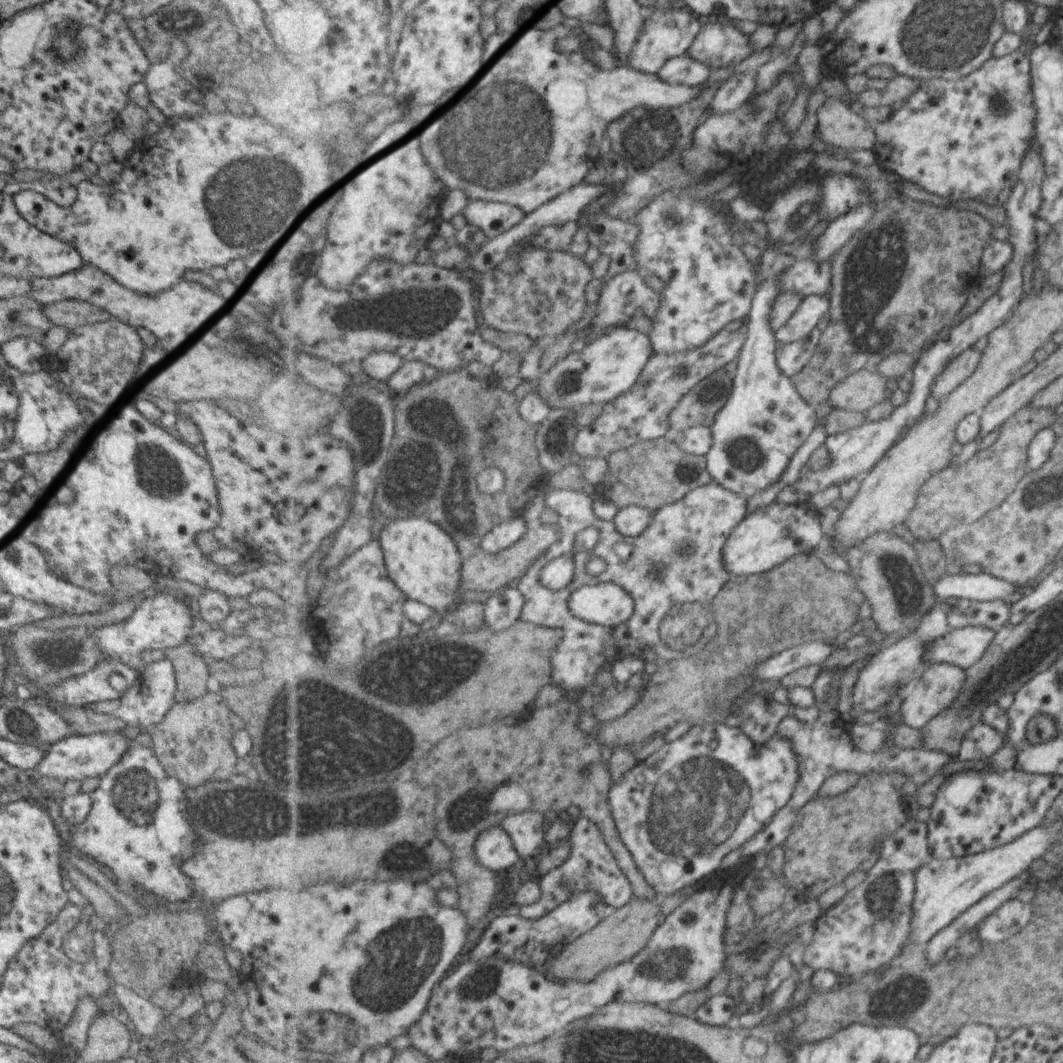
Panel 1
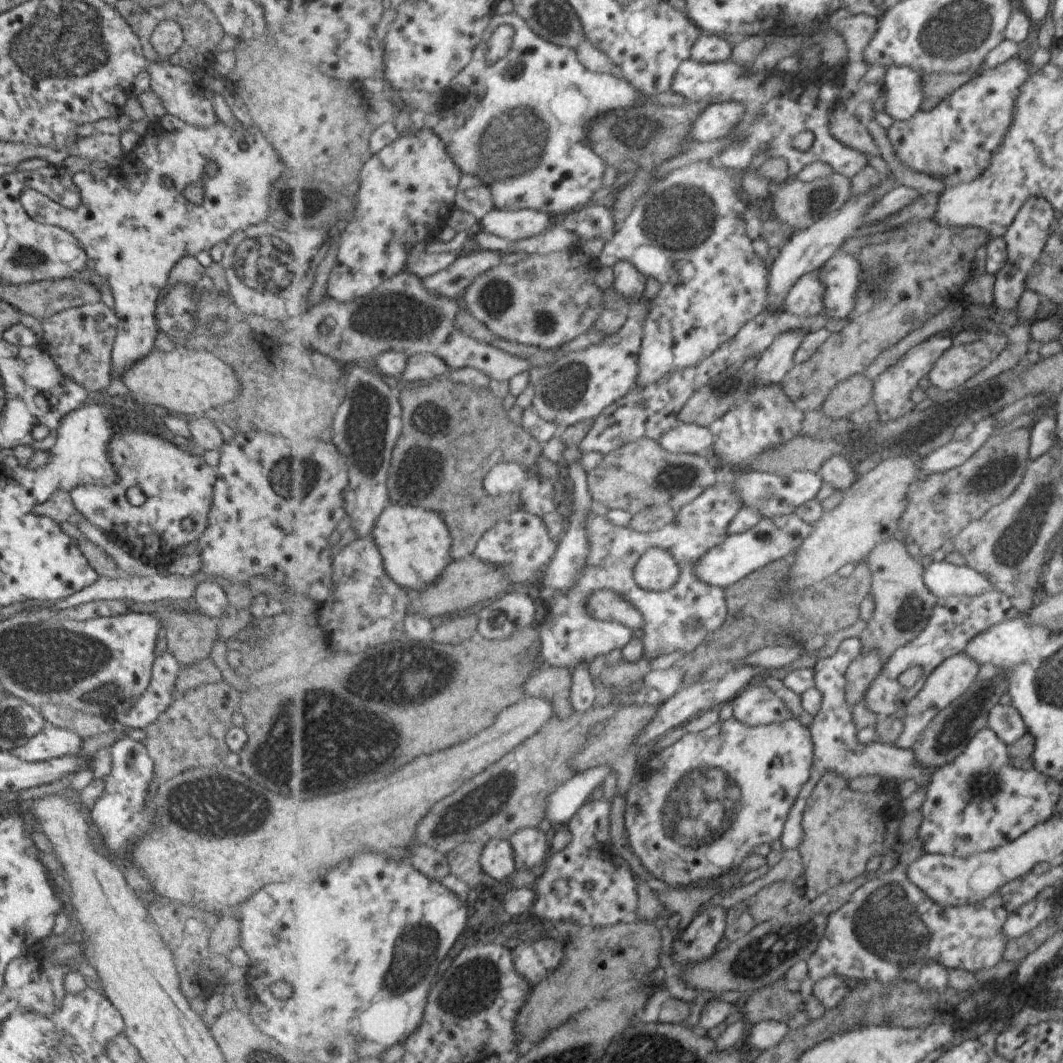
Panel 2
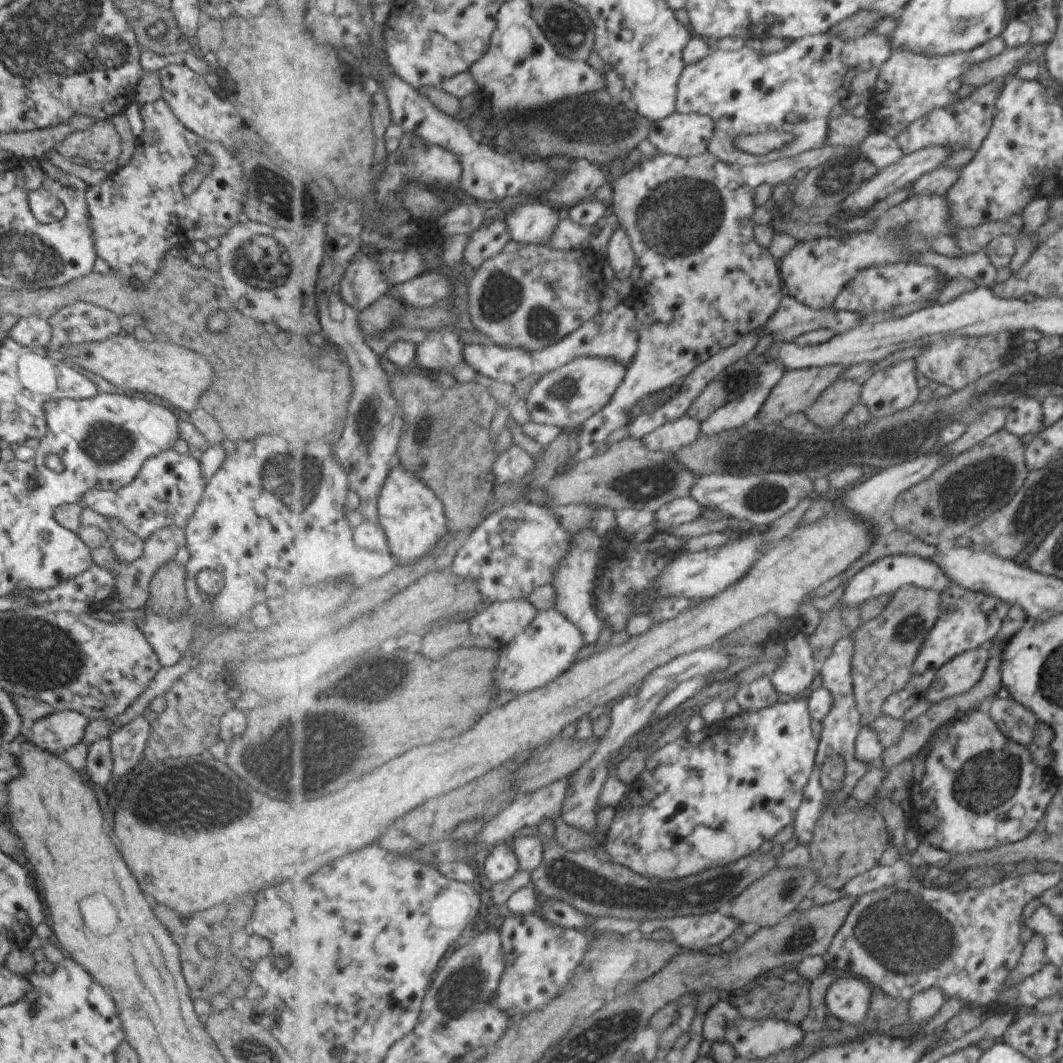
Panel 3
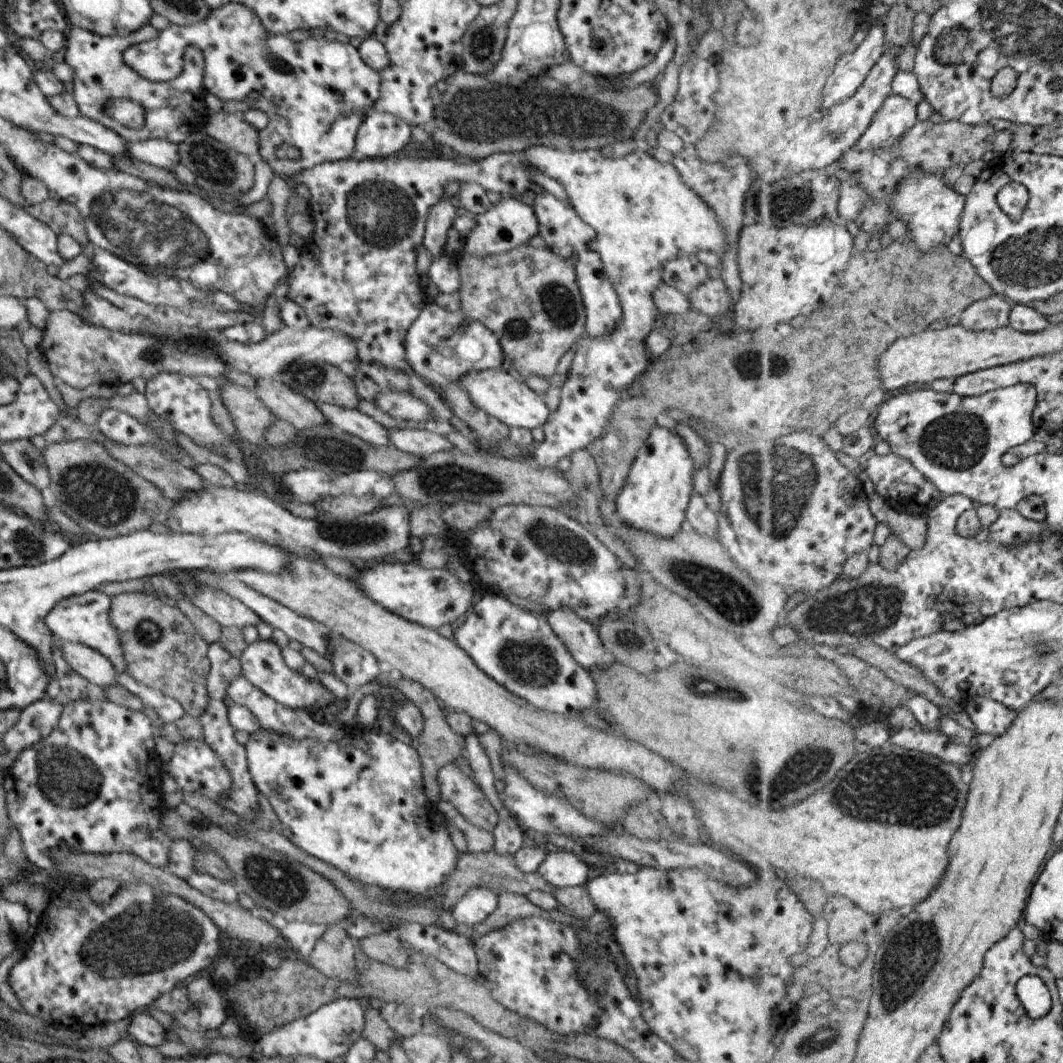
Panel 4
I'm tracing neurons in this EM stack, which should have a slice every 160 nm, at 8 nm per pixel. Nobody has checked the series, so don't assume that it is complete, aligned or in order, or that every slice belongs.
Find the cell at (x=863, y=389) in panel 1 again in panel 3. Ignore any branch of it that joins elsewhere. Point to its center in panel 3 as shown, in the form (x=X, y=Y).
(x=845, y=395)

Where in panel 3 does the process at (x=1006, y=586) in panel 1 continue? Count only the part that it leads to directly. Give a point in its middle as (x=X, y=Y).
(x=885, y=577)

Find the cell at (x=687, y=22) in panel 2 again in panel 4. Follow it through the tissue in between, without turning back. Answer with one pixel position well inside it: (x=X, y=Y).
(x=423, y=45)

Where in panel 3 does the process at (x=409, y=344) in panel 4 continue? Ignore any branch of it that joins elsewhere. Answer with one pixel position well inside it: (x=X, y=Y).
(x=616, y=335)

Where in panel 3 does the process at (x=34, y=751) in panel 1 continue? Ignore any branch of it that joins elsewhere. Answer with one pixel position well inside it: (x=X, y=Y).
(x=59, y=731)

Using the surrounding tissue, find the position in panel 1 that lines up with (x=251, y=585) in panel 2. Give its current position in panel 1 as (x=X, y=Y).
(x=246, y=579)

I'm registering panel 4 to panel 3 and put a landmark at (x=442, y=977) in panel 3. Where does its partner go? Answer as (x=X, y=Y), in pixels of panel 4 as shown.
(x=620, y=977)

